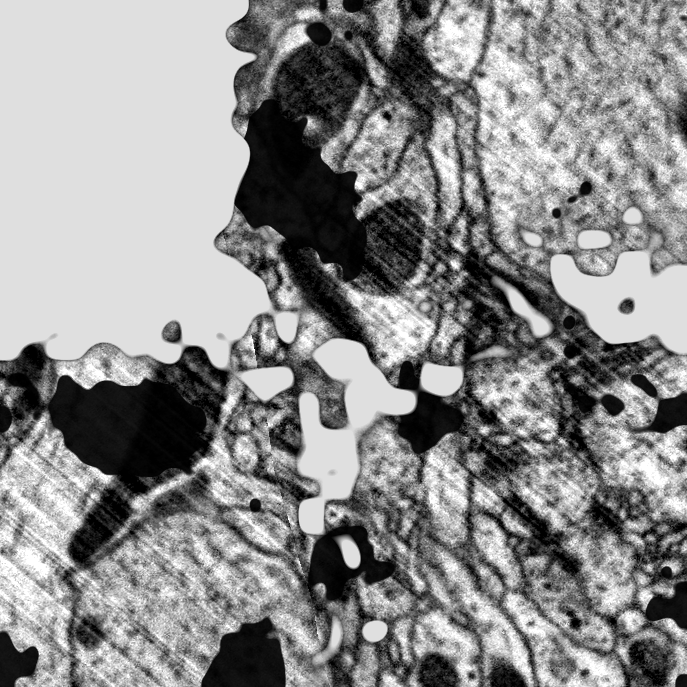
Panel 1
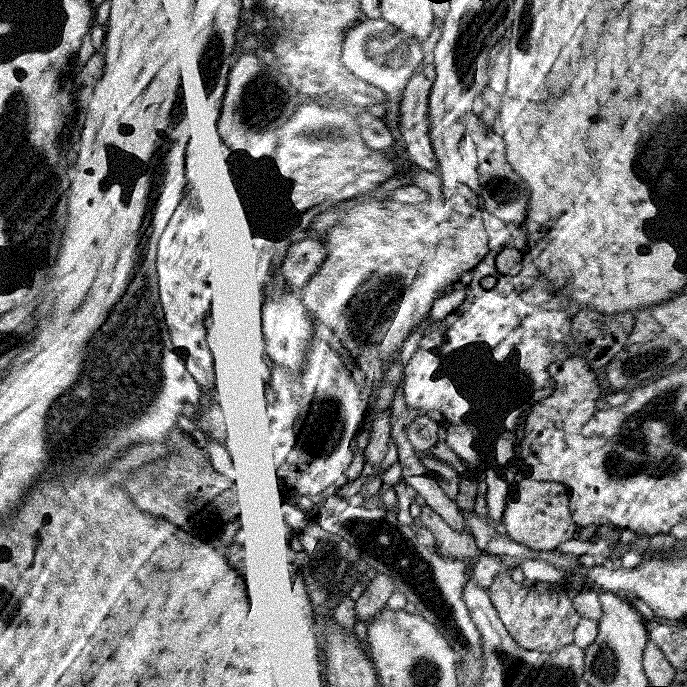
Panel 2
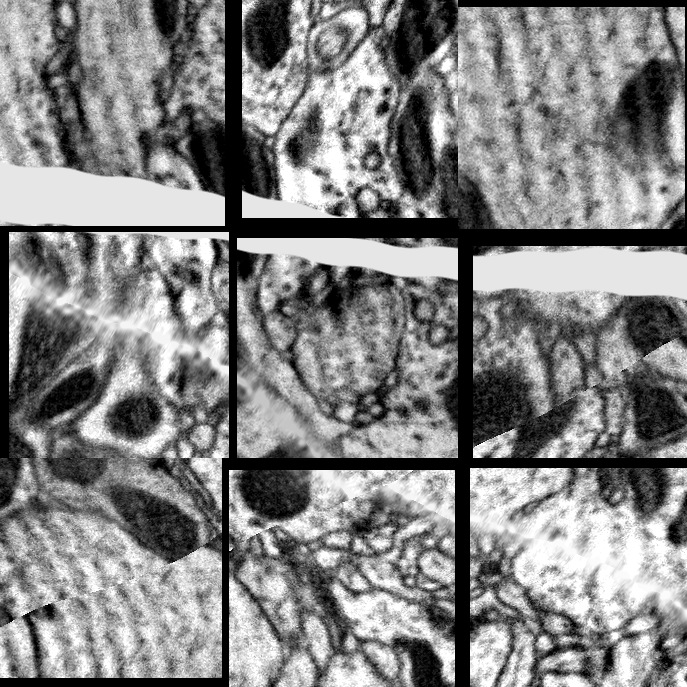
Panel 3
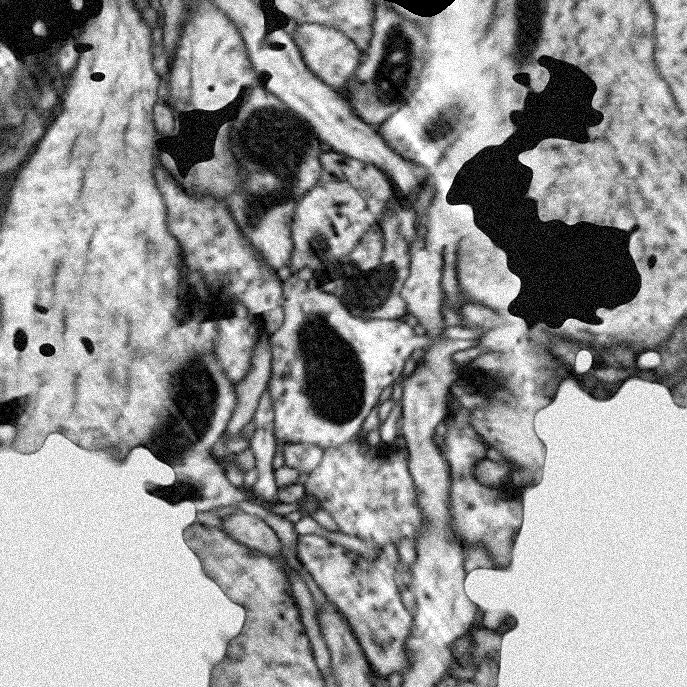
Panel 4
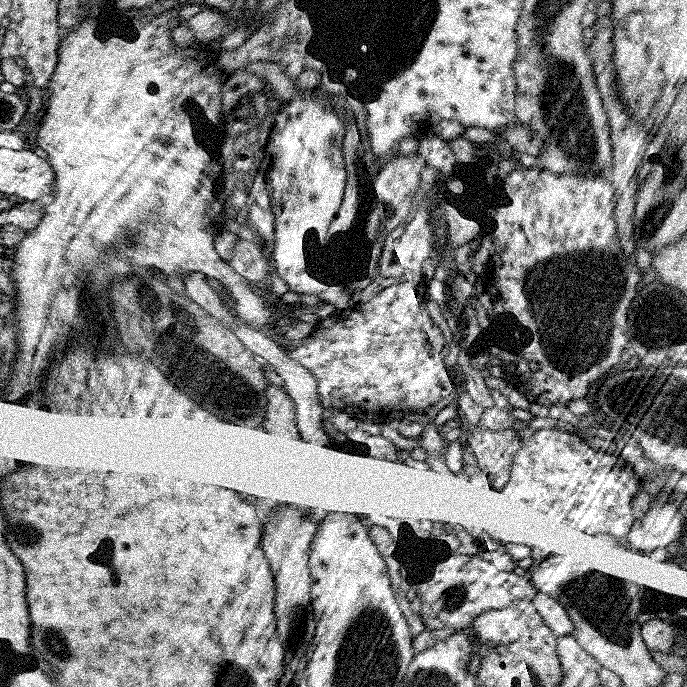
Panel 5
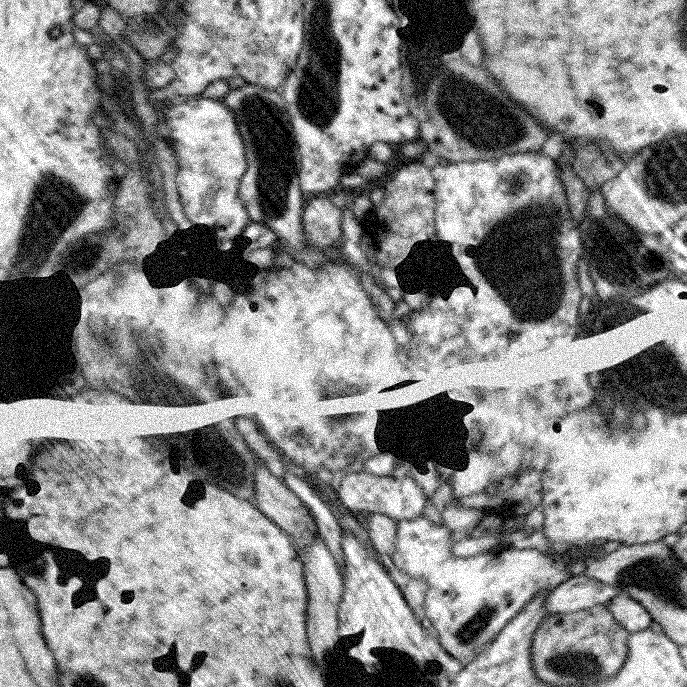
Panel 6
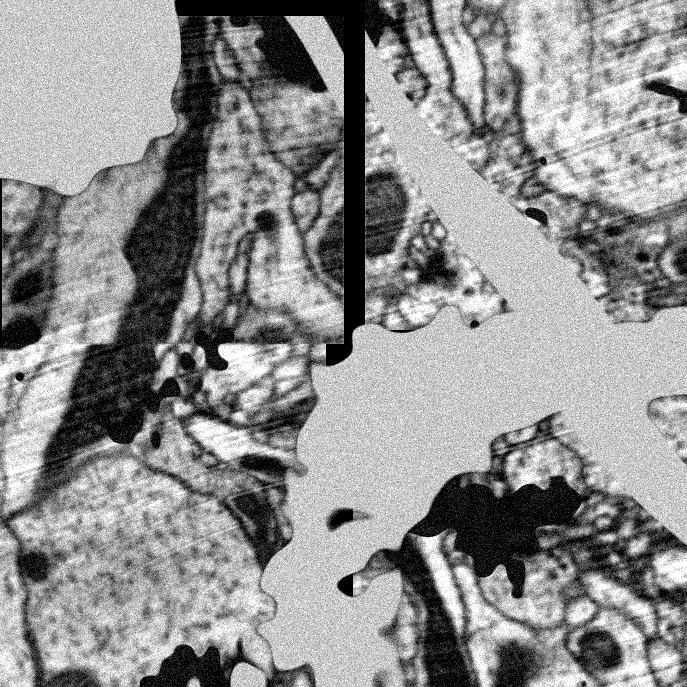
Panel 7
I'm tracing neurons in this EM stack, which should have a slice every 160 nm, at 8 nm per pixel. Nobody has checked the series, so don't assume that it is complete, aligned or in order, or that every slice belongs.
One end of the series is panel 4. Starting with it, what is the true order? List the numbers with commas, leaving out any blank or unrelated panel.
4, 1, 7, 2, 3, 6, 5

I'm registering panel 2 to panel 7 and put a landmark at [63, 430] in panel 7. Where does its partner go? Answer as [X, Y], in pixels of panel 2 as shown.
[37, 460]

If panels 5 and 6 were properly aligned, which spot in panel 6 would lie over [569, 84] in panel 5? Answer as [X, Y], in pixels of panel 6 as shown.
[466, 84]

